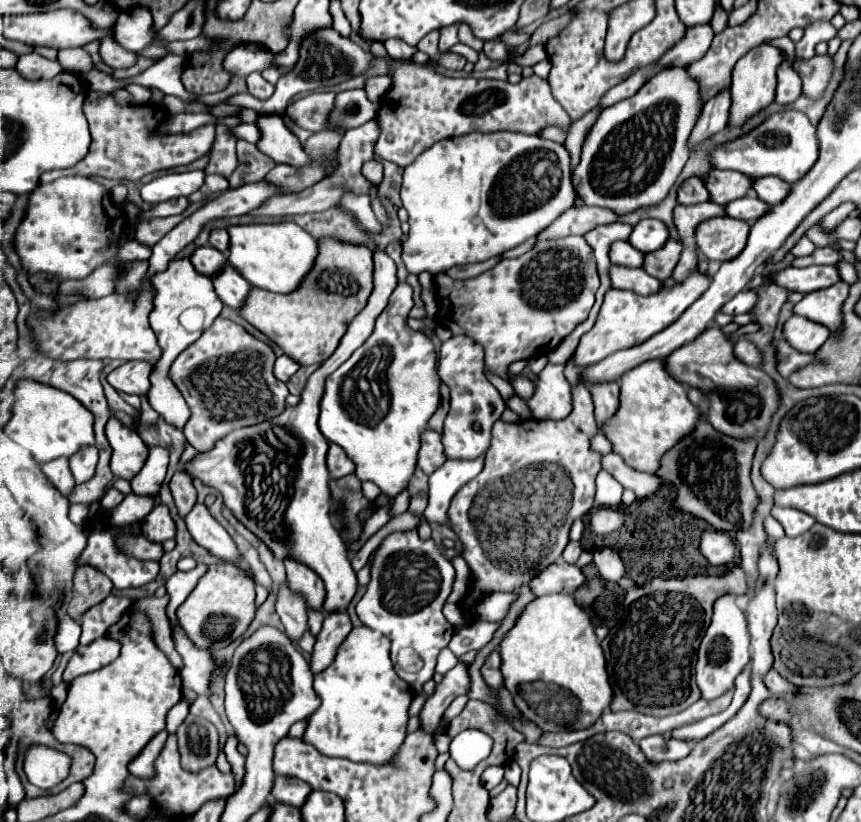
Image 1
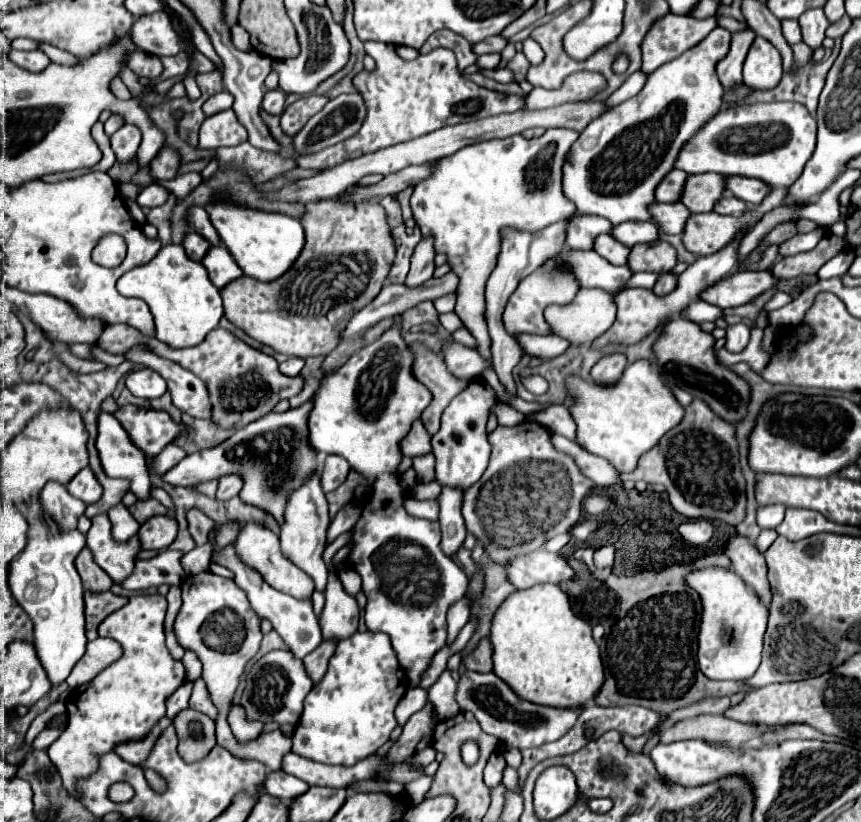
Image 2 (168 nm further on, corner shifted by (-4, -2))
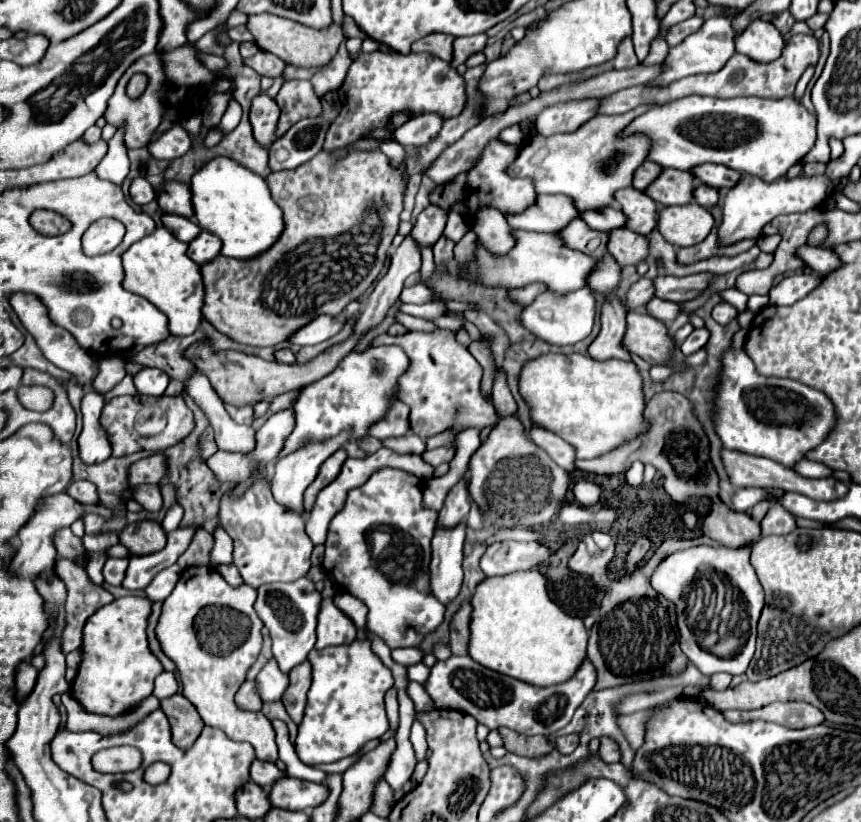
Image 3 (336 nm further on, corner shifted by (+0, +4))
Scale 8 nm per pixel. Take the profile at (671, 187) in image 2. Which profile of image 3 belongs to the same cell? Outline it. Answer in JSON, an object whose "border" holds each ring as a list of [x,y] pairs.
{"border":[[[644,162],[638,170],[636,170],[636,174],[634,174],[634,178],[632,178],[632,188],[636,188],[636,190],[646,190],[648,188],[648,184],[652,182],[652,178],[656,178],[656,174],[660,174],[660,166],[656,166],[654,162]]]}

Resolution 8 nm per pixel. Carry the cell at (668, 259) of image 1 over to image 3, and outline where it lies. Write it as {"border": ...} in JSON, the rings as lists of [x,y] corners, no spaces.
{"border":[[[614,228],[608,232],[608,252],[620,262],[620,266],[638,264],[648,254],[648,240],[628,228]]]}

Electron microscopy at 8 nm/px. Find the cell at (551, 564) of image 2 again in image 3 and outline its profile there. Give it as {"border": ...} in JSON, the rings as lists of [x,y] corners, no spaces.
{"border":[[[496,542],[482,554],[480,568],[486,576],[512,574],[516,570],[538,568],[548,556],[548,548],[538,542]]]}

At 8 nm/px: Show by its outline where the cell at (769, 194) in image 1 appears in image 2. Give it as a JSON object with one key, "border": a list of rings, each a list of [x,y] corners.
{"border":[[[730,176],[730,178],[728,178],[728,190],[730,190],[736,198],[740,198],[740,200],[756,206],[756,204],[760,204],[760,202],[770,194],[772,188],[770,188],[768,184],[764,184],[762,180],[756,180],[756,178]]]}

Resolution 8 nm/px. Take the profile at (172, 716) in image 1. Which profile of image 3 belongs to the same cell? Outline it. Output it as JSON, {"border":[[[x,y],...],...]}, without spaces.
{"border":[[[174,672],[158,674],[158,678],[154,682],[154,696],[162,700],[162,698],[168,698],[168,696],[172,696],[176,692],[178,692],[178,682],[176,682]]]}

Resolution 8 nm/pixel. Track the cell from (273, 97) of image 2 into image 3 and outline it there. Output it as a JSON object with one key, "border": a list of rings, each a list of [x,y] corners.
{"border":[[[258,94],[254,98],[252,108],[250,108],[250,124],[254,128],[256,142],[260,142],[262,146],[274,144],[278,116],[280,116],[280,108],[274,98],[270,98],[266,94]]]}

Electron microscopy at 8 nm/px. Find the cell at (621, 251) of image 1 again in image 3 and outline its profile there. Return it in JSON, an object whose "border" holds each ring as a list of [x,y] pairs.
{"border":[[[580,218],[570,220],[568,226],[564,226],[558,232],[558,238],[562,238],[568,248],[580,250],[592,258],[600,258],[606,252],[606,242],[608,242],[606,232],[598,232],[598,230],[588,228],[586,222],[582,222]]]}

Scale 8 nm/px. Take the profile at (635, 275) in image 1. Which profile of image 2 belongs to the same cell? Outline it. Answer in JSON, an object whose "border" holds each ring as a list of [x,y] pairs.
{"border":[[[568,250],[558,254],[558,258],[572,268],[582,288],[600,288],[604,292],[618,294],[632,278],[632,270],[628,266],[614,266],[596,252]]]}

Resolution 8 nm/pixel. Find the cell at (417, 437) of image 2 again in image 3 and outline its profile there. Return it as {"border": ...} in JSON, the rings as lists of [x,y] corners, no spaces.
{"border":[[[392,400],[388,406],[388,414],[384,414],[382,420],[378,420],[376,424],[368,428],[368,434],[378,440],[404,436],[408,432],[410,432],[408,430],[408,406],[404,406],[400,400]]]}

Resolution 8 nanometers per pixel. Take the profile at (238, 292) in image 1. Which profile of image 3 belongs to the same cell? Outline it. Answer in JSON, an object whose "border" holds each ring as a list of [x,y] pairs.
{"border":[[[202,230],[202,232],[188,244],[188,256],[190,256],[196,264],[210,262],[212,258],[216,258],[216,254],[220,254],[220,238],[216,238],[214,234],[208,234],[206,230]]]}

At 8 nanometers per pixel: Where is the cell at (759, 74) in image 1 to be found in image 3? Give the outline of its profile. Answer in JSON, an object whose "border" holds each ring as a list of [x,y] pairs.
{"border":[[[762,18],[752,20],[744,34],[736,36],[736,52],[748,54],[756,62],[772,62],[780,56],[784,48],[784,38],[780,30]]]}

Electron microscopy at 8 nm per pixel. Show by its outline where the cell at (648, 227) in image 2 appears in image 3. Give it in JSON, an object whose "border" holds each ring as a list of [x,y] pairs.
{"border":[[[604,206],[600,210],[582,210],[580,218],[592,230],[600,230],[600,232],[608,232],[614,226],[624,226],[624,216],[620,214],[618,208],[612,208],[612,206]]]}

